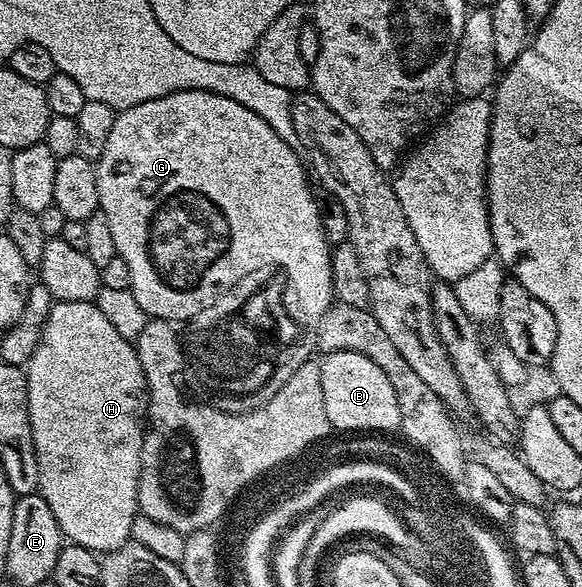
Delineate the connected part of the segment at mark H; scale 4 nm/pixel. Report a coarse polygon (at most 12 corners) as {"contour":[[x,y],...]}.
{"contour":[[54,302],[25,371],[62,536],[130,542],[147,430],[137,348]]}

